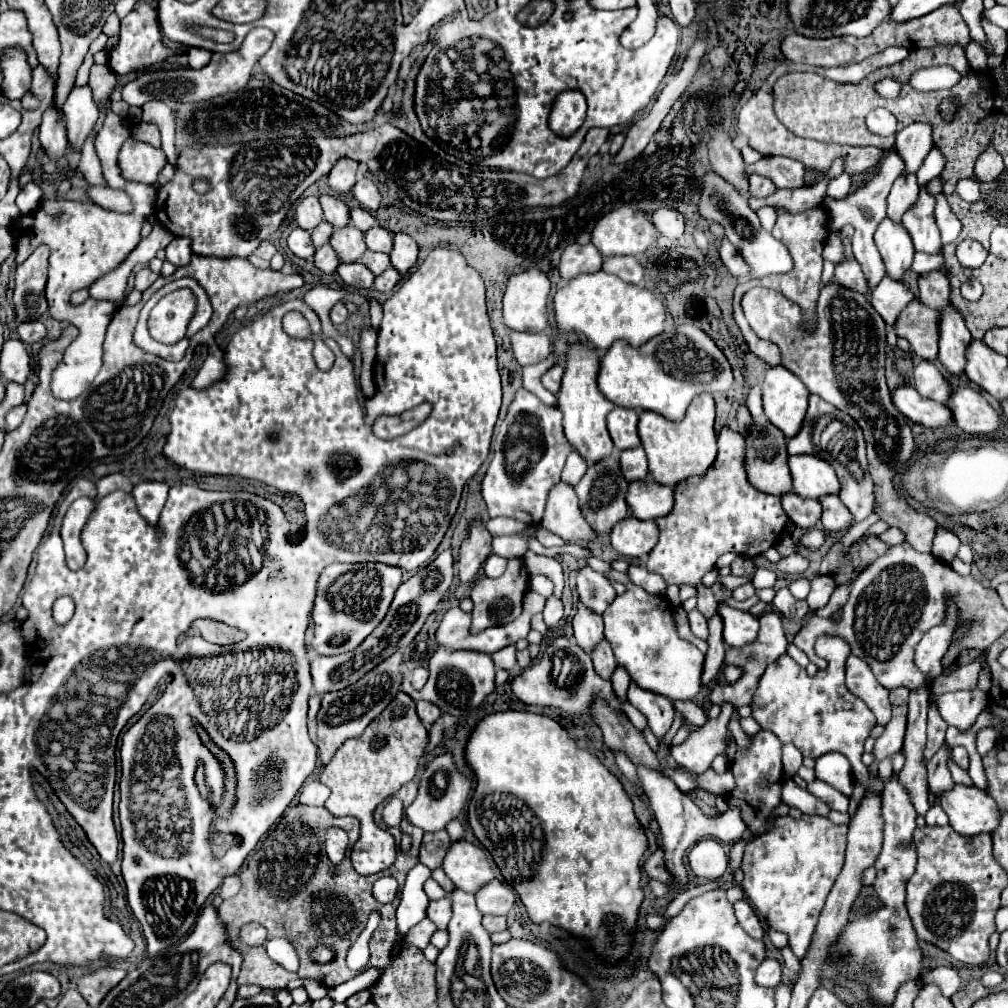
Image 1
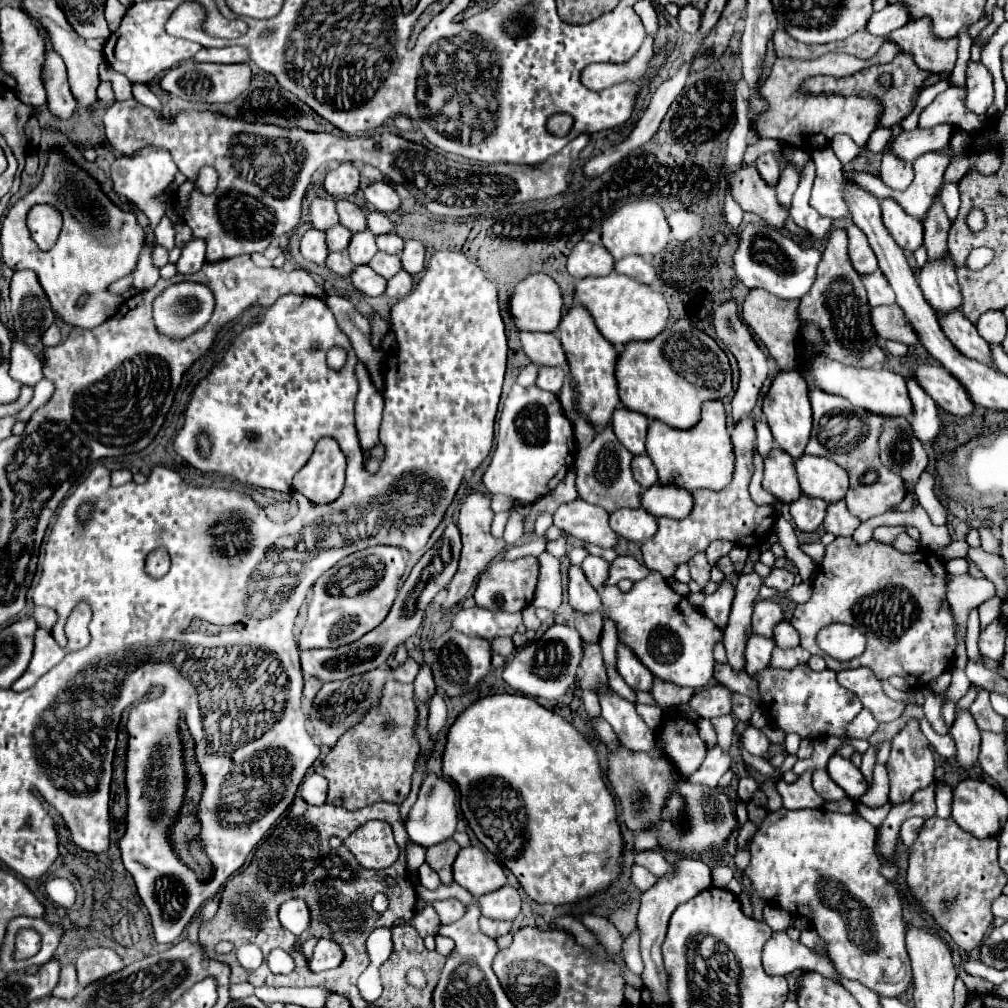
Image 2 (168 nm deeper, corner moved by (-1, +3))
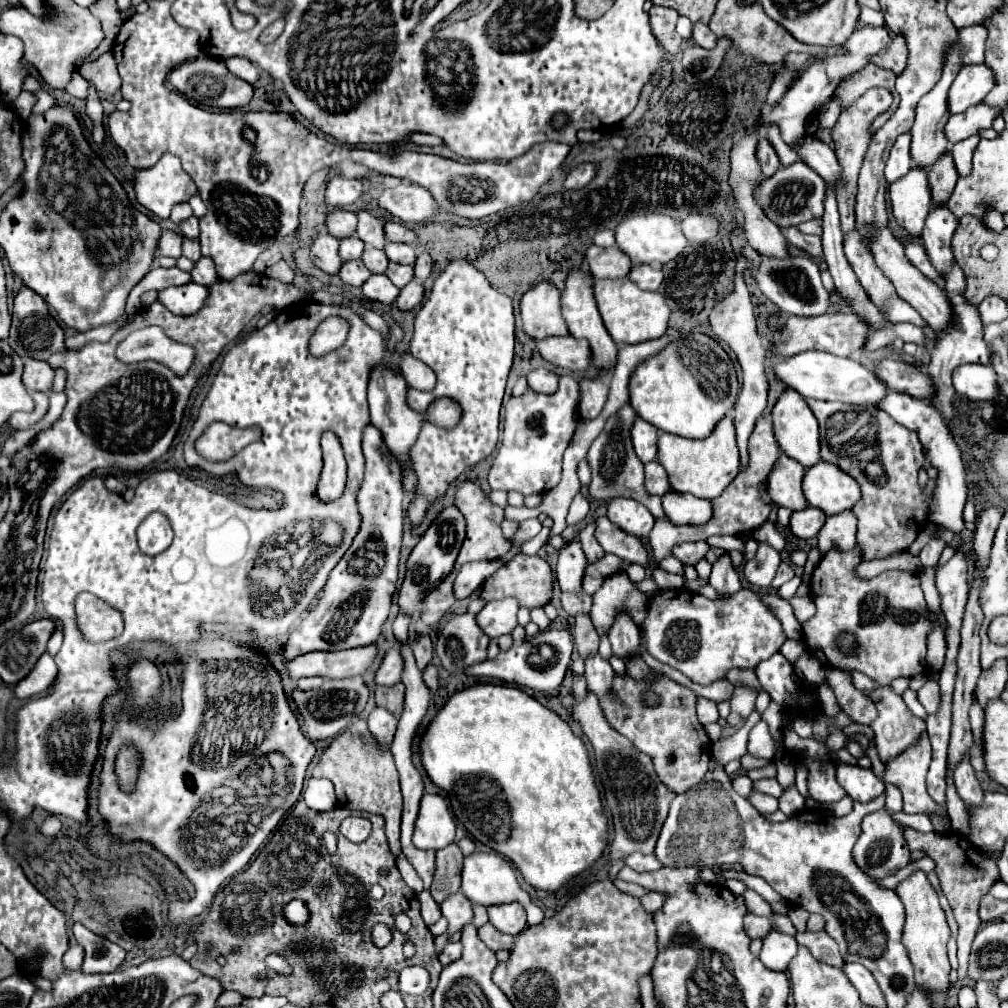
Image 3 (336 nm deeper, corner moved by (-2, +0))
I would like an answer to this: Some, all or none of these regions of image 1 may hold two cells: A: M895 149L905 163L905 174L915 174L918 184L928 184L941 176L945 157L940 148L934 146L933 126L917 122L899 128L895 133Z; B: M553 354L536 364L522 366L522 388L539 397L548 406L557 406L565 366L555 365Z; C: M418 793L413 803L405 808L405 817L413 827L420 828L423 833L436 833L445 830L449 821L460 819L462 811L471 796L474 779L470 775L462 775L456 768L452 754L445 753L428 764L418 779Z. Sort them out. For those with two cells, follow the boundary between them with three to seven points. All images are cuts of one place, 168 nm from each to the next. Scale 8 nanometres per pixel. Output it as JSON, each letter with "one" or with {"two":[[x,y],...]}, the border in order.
{"A":{"two":[[933,145],[923,158],[915,174]]},"B":{"two":[[554,365],[540,378],[540,383],[550,392],[556,394]]},"C":"one"}

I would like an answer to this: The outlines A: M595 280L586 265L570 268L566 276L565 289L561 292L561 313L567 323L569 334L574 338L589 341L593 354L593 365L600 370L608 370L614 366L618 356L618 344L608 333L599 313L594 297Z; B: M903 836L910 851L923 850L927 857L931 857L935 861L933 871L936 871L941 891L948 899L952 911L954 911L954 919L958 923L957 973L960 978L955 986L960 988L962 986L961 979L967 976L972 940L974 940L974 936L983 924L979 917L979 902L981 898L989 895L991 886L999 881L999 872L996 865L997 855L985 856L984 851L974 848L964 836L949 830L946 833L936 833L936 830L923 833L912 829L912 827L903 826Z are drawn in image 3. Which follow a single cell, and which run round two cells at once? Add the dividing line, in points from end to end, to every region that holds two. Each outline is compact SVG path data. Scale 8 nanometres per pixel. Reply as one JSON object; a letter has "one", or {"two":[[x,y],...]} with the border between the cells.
{"A":"one","B":"one"}

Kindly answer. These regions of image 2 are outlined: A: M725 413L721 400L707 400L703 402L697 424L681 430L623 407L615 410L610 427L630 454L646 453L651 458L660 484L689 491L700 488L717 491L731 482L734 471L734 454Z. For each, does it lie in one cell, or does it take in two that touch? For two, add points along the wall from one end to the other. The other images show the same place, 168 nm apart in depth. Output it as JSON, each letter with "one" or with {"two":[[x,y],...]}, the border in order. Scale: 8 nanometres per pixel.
{"A":{"two":[[650,419],[645,432],[646,452]]}}

